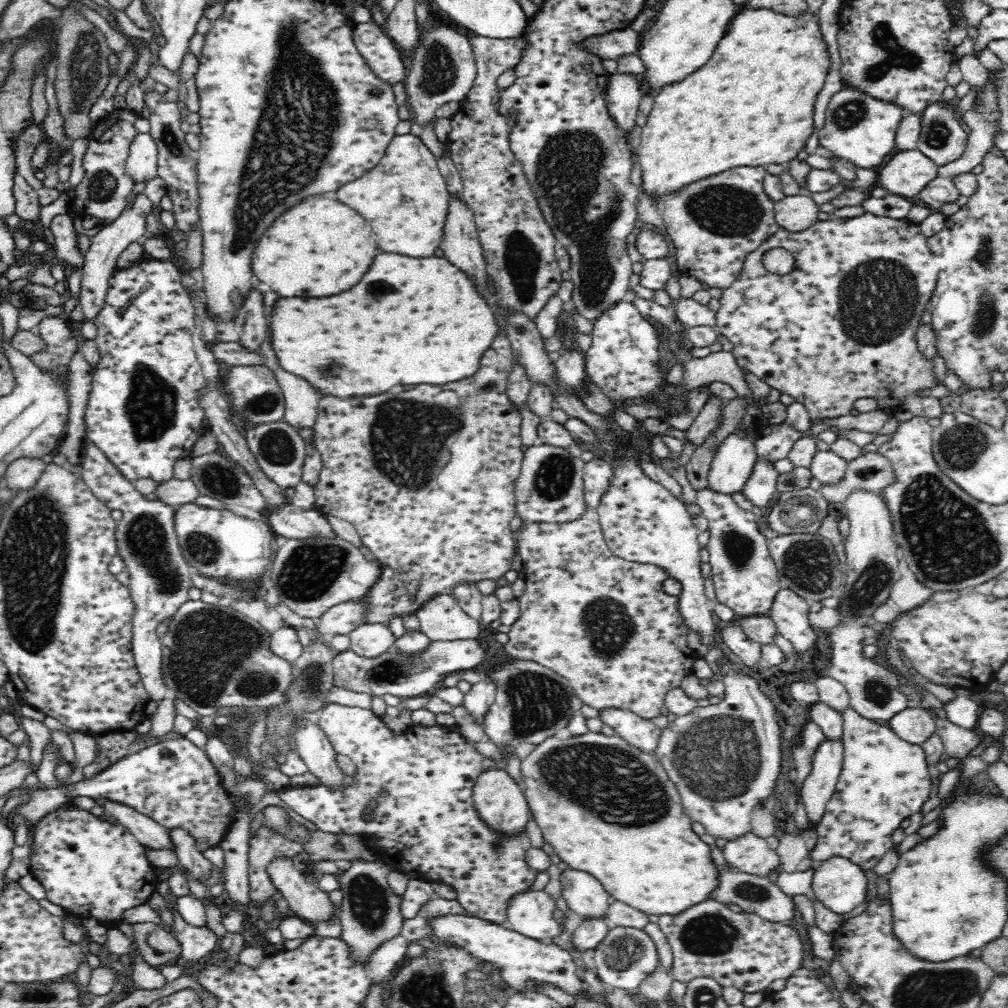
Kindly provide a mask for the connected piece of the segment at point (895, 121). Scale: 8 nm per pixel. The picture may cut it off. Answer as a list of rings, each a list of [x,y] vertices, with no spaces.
[[[844,82],[826,106],[824,124],[818,132],[819,144],[826,153],[848,160],[858,168],[875,168],[894,149],[895,132],[906,113],[902,105],[874,98]]]

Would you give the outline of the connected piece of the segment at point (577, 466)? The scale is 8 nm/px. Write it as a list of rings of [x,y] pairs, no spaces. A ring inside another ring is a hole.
[[[542,444],[524,452],[520,474],[514,481],[515,516],[525,525],[546,522],[548,525],[567,525],[579,521],[588,508],[584,493],[585,463],[574,458],[566,448]]]

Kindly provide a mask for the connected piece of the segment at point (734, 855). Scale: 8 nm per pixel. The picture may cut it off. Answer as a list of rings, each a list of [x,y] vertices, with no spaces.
[[[750,830],[726,840],[723,853],[726,862],[742,873],[766,878],[781,863],[778,845],[779,839],[775,835],[760,837]]]

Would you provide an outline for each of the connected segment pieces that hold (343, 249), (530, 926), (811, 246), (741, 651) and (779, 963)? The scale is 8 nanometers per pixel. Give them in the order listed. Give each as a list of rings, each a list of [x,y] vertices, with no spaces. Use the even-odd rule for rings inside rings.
[[[312,196],[276,218],[264,232],[252,254],[251,269],[260,282],[268,284],[282,298],[322,298],[360,282],[374,256],[376,238],[360,214],[338,200]]]
[[[528,888],[513,895],[505,906],[505,918],[512,930],[535,940],[561,937],[562,927],[554,919],[559,907],[552,893]]]
[[[864,211],[862,214],[853,217],[838,218],[830,216],[827,220],[817,220],[801,231],[791,231],[780,227],[744,257],[743,265],[737,274],[736,280],[733,280],[728,288],[722,289],[722,296],[719,298],[721,307],[715,314],[715,328],[719,335],[726,336],[732,342],[732,354],[736,357],[738,366],[745,373],[761,378],[772,389],[778,390],[781,395],[792,396],[796,403],[805,407],[811,420],[813,420],[813,425],[814,420],[820,420],[820,418],[846,416],[850,413],[854,402],[860,398],[872,398],[878,404],[878,410],[882,408],[882,410],[893,411],[894,413],[908,412],[912,416],[928,419],[940,418],[944,414],[940,398],[922,396],[924,390],[932,390],[932,388],[940,386],[940,382],[936,380],[932,358],[928,357],[923,350],[920,350],[917,341],[917,330],[921,324],[920,320],[922,320],[928,298],[932,294],[932,288],[937,283],[937,274],[936,256],[927,245],[926,235],[920,230],[918,223],[910,221],[907,217],[896,219]],[[776,247],[785,248],[795,258],[792,272],[788,272],[784,276],[768,272],[763,265],[764,253]]]
[[[731,623],[721,631],[723,643],[730,648],[742,665],[754,666],[761,658],[761,645],[752,640],[737,623]]]
[[[716,900],[700,902],[679,916],[660,916],[657,925],[672,950],[669,973],[680,982],[707,975],[723,987],[734,986],[752,994],[767,992],[768,984],[794,977],[804,962],[800,934],[788,923],[764,920],[753,913],[735,913]]]

